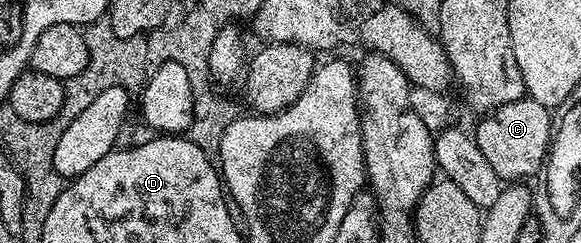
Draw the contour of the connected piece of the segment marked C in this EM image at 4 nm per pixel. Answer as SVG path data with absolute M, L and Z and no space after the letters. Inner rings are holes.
M531 97L520 98L511 104L486 113L475 129L479 152L491 163L491 168L503 180L529 180L545 165L549 141L553 135L553 115L550 107L539 104Z

